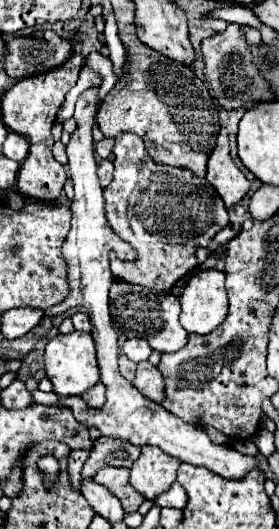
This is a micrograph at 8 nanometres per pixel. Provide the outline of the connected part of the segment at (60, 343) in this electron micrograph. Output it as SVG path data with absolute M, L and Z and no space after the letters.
M76 330L72 334L58 334L56 338L52 338L44 350L44 372L54 386L54 394L62 398L80 396L88 388L92 388L100 380L92 334Z

